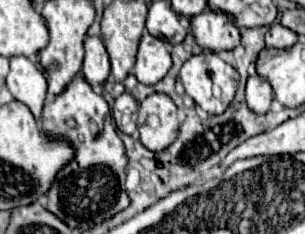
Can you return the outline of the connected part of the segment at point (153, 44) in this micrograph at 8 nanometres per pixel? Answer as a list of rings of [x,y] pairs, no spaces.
[[[145,31],[141,37],[137,63],[133,67],[135,77],[143,85],[155,85],[169,73],[169,69],[171,69],[171,55],[165,47],[165,41]]]

